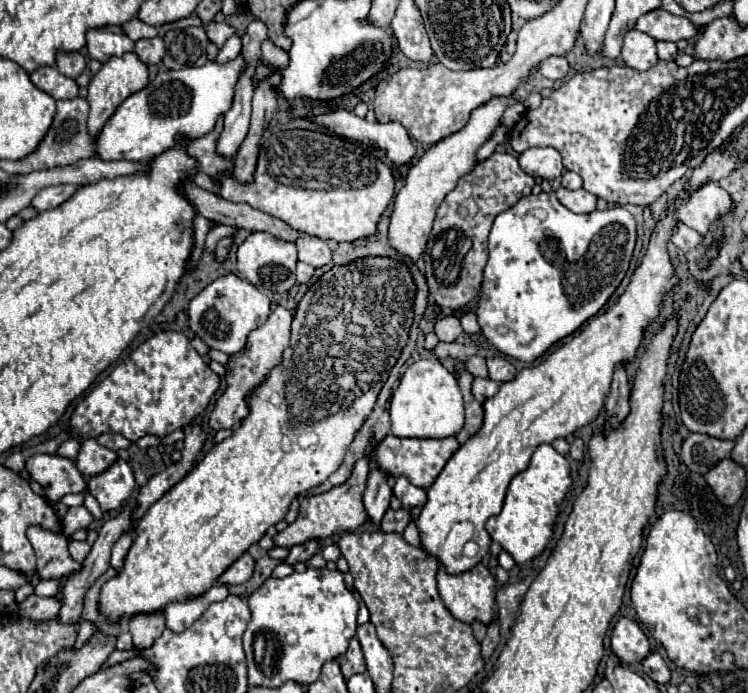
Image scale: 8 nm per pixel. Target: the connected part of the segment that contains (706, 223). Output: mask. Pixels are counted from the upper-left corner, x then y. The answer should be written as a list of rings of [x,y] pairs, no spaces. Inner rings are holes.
[[[711,180],[711,182],[705,182],[703,186],[699,186],[697,190],[693,190],[691,196],[679,200],[679,206],[673,210],[673,214],[675,214],[675,218],[677,218],[679,222],[687,224],[687,226],[693,228],[695,232],[705,234],[713,222],[717,222],[723,214],[729,212],[729,208],[731,208],[731,198],[729,198],[729,194],[727,194],[717,182]]]

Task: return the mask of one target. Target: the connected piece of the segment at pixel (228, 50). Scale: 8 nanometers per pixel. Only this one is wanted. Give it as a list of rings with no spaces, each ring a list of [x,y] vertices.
[[[231,36],[227,38],[227,42],[221,46],[219,50],[219,56],[217,56],[217,62],[227,62],[231,58],[235,58],[235,54],[241,52],[241,38],[239,36]]]

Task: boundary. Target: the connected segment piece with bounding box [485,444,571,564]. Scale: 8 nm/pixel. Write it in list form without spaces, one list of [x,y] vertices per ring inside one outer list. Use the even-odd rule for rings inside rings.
[[[541,444],[531,456],[529,468],[511,480],[501,514],[487,520],[485,528],[489,536],[495,542],[499,542],[501,548],[509,552],[517,564],[533,560],[547,548],[547,544],[553,538],[553,526],[559,514],[559,506],[569,486],[571,486],[569,462],[549,444]]]

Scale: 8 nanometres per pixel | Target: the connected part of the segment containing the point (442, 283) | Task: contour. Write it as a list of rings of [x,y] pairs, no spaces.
[[[495,152],[491,158],[479,162],[469,174],[465,174],[445,196],[437,208],[435,224],[423,254],[425,280],[429,284],[431,296],[441,308],[459,310],[475,300],[481,288],[483,268],[489,258],[487,238],[493,220],[523,196],[529,196],[533,186],[535,180],[521,170],[513,154]]]

